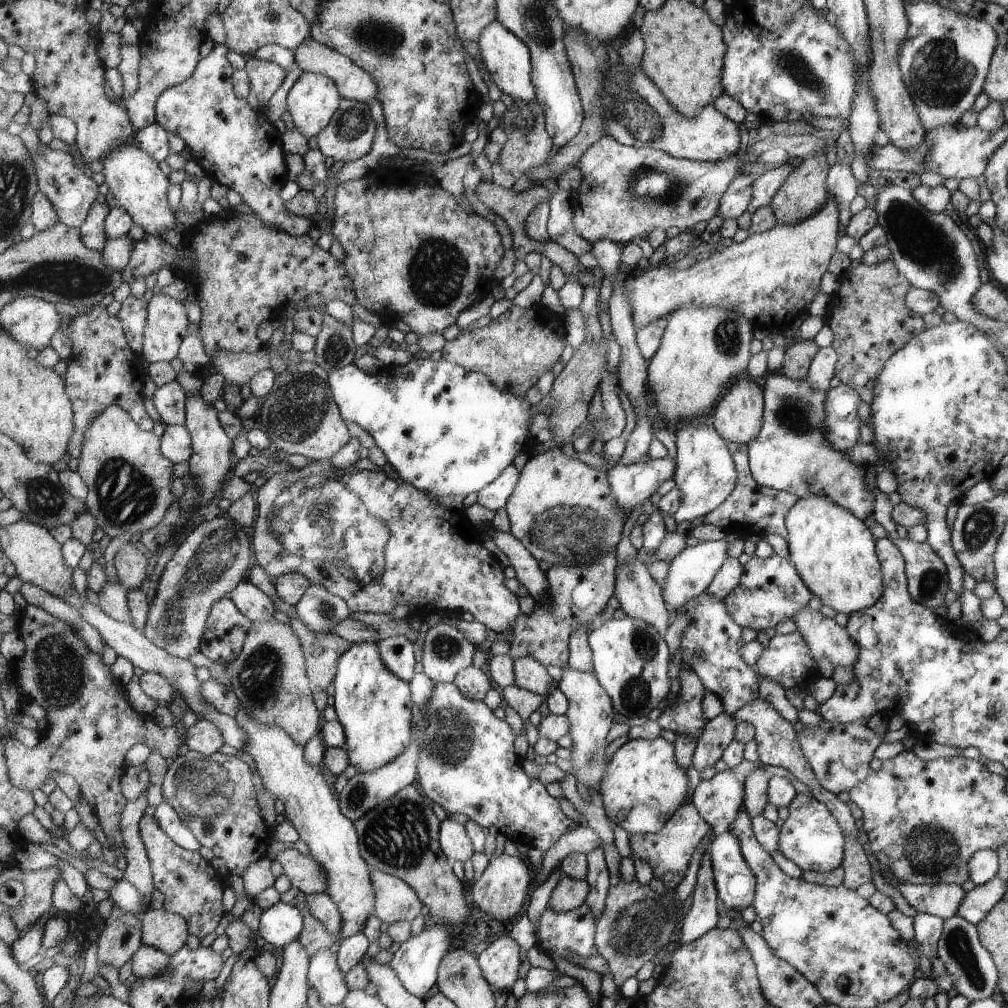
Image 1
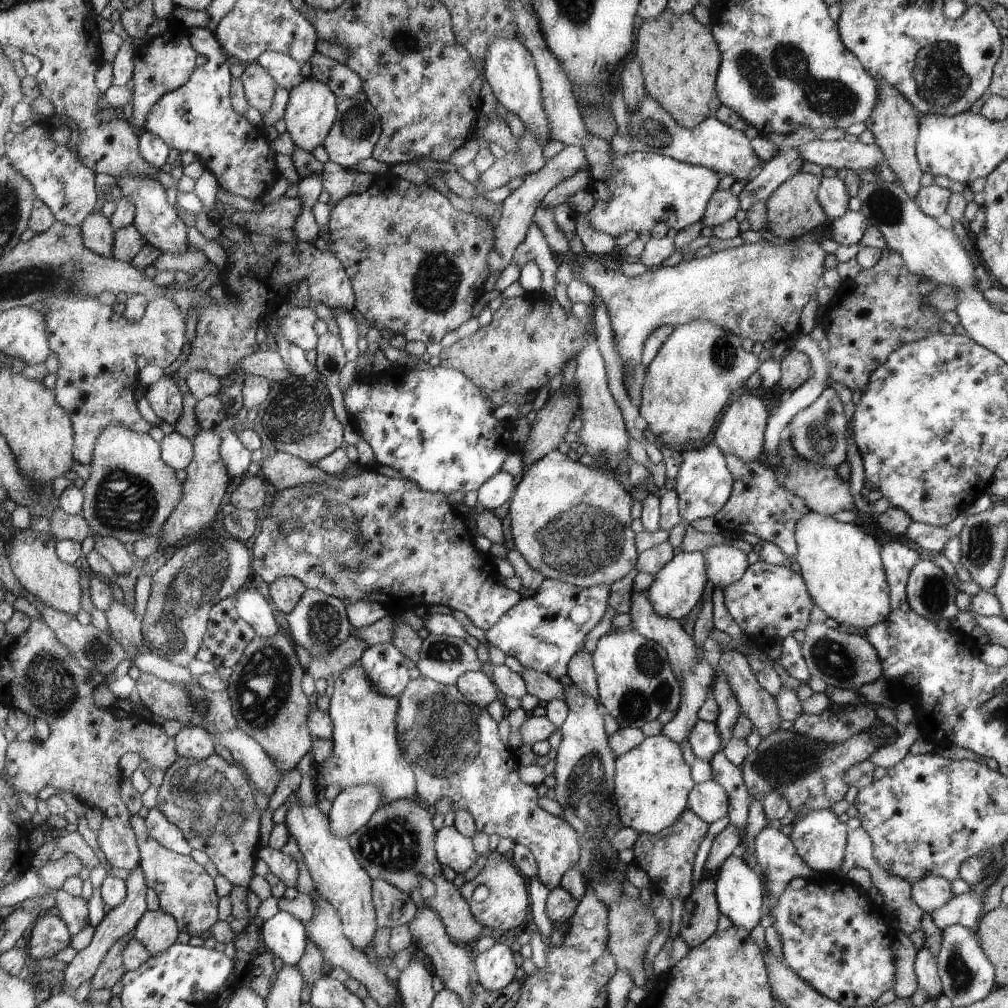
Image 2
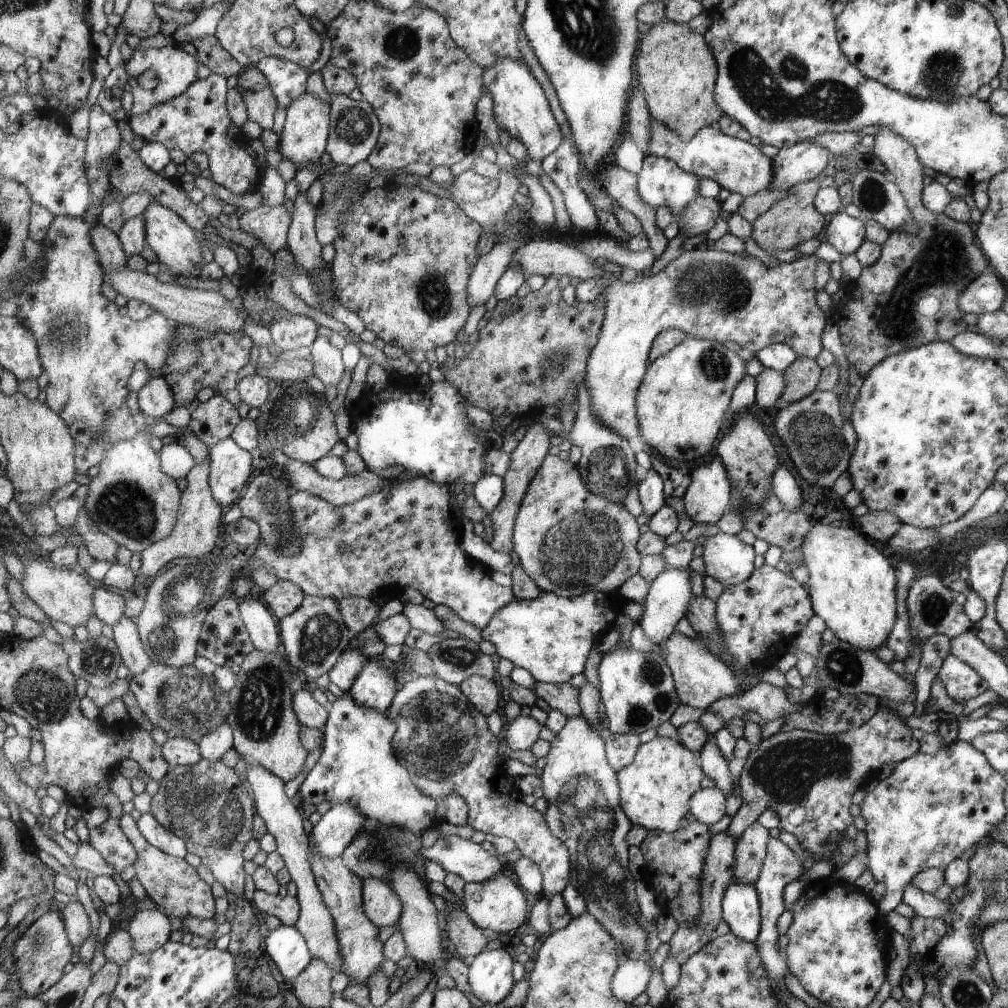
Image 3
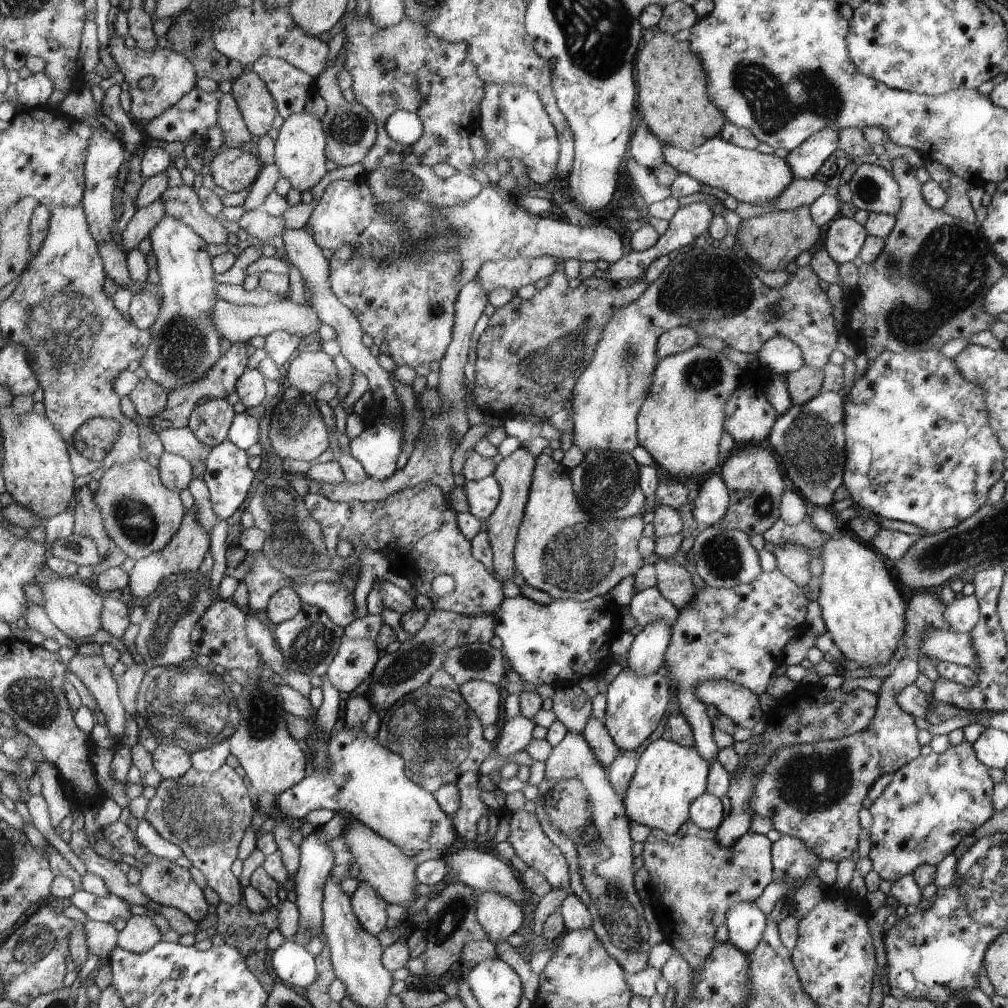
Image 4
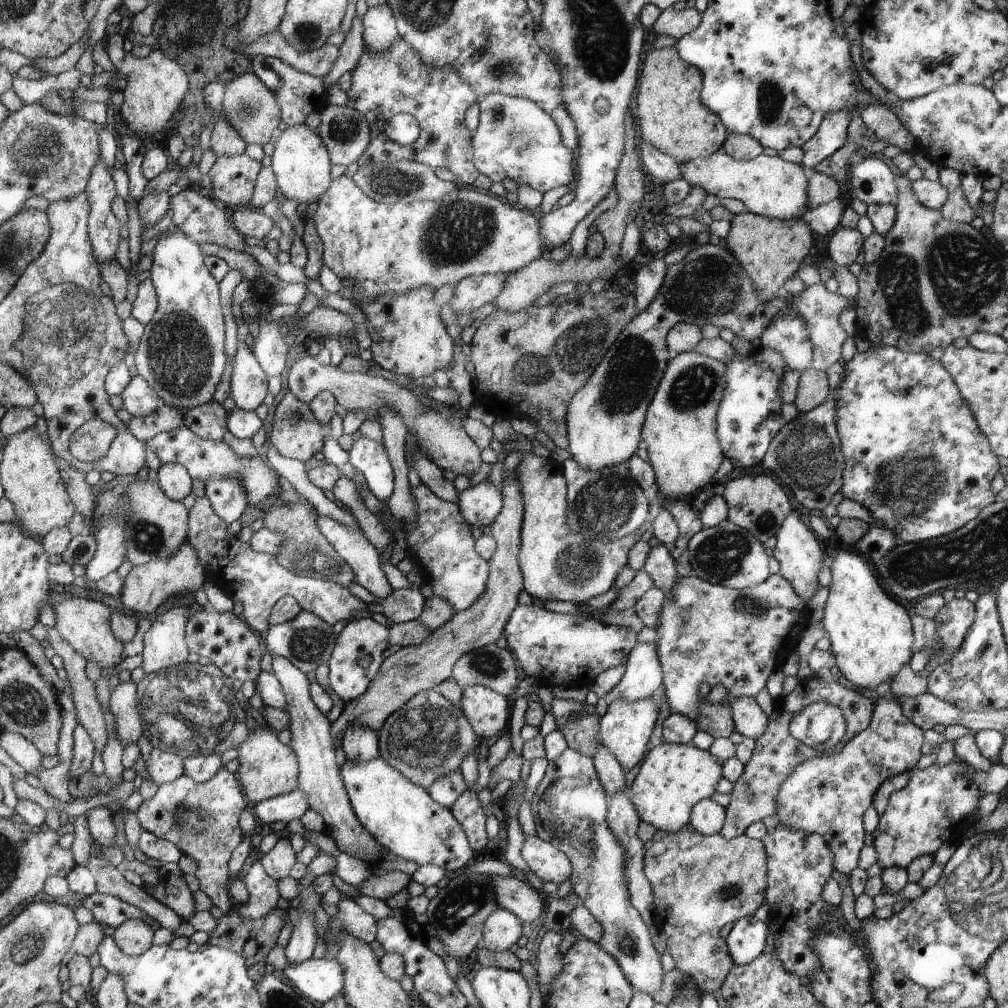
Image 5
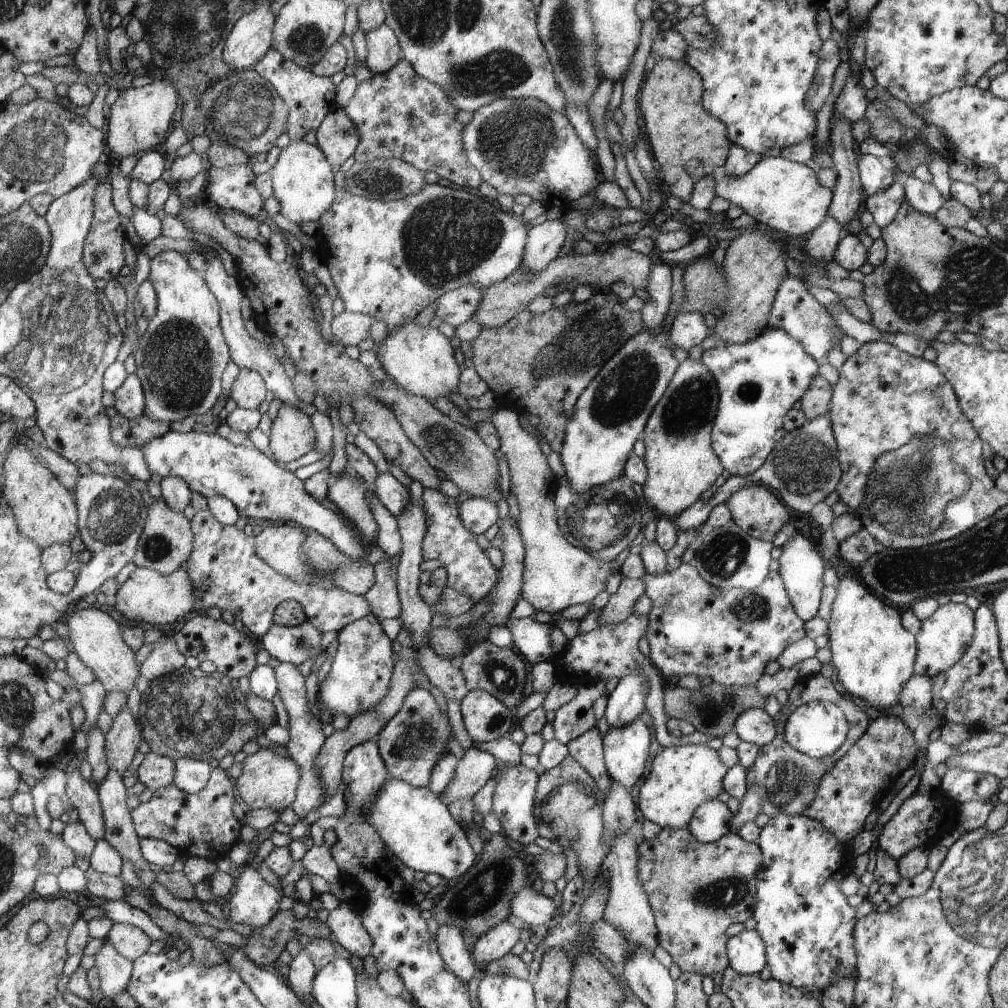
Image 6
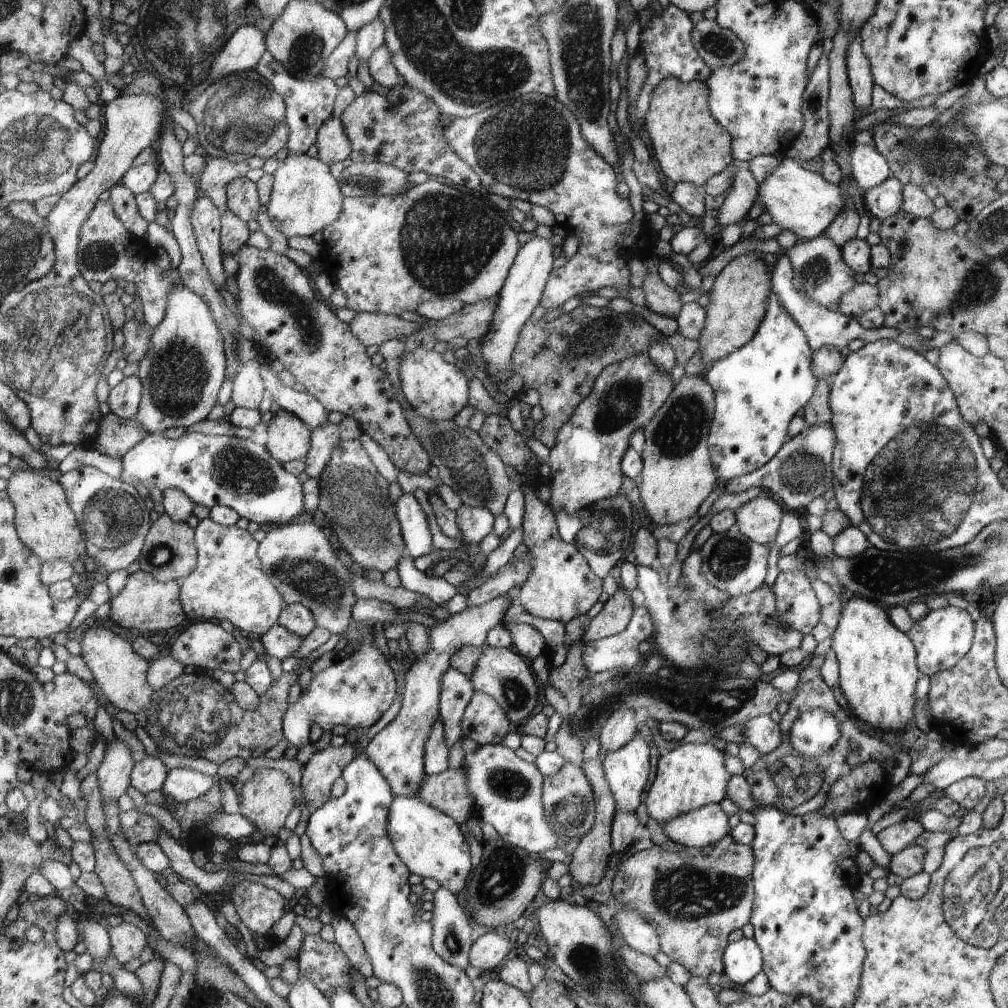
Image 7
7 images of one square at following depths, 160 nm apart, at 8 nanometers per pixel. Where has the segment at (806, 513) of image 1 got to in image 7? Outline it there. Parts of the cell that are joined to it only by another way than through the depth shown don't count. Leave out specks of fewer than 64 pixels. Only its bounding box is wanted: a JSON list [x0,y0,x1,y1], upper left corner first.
[830,594,921,738]

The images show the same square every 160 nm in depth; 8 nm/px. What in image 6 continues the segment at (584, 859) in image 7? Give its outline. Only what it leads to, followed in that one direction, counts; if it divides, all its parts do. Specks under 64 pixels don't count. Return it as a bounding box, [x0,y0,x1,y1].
[567,728,611,797]

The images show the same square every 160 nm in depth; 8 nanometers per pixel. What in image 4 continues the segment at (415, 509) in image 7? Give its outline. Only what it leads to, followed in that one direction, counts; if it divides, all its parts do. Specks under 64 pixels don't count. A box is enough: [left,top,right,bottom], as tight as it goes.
[350,401,404,480]

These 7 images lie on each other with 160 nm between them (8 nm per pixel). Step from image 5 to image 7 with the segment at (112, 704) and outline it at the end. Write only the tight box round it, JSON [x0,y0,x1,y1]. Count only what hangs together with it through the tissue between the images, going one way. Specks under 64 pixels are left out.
[96,738,134,804]

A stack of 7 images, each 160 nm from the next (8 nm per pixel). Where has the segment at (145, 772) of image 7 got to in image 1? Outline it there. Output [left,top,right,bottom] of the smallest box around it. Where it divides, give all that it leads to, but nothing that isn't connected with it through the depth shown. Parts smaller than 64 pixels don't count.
[184,718,224,756]

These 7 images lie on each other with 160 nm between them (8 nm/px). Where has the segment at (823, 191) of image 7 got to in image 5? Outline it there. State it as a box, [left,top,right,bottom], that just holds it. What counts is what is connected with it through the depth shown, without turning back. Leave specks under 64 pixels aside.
[681,150,810,221]

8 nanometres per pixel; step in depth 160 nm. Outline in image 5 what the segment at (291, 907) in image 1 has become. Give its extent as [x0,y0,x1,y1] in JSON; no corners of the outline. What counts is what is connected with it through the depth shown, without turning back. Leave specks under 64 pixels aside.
[283,958,344,1005]

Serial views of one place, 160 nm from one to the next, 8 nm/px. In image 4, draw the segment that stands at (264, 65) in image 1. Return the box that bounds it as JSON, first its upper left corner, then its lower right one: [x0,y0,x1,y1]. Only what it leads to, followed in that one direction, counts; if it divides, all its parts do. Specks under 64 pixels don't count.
[230,69,279,137]

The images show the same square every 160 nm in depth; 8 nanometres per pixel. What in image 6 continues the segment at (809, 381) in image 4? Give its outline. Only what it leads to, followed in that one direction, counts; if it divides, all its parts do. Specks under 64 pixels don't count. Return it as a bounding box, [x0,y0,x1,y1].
[800,374,834,420]

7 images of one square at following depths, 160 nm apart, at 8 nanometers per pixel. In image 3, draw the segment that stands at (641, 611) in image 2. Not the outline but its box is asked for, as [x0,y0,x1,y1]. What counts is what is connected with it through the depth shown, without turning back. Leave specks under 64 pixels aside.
[658,631,745,711]

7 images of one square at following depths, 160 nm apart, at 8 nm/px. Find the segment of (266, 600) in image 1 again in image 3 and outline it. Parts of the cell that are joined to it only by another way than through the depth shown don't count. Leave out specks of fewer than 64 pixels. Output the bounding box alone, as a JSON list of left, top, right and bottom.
[240,598,282,652]

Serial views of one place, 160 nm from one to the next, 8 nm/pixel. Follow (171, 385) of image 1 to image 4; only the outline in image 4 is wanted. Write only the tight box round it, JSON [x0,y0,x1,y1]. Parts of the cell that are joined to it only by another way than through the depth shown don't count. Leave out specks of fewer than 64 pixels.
[127,378,170,420]

